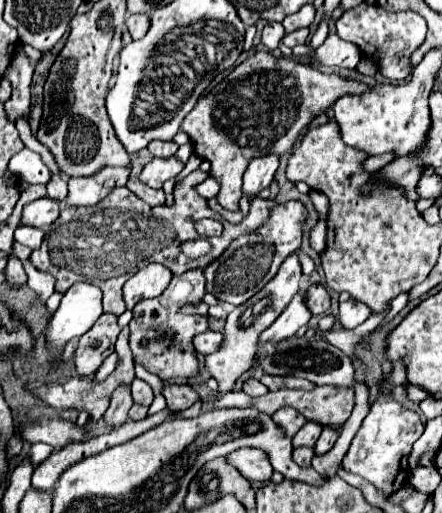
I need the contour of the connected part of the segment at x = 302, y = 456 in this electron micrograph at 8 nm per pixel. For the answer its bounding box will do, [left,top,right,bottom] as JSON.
[293,448,313,466]

